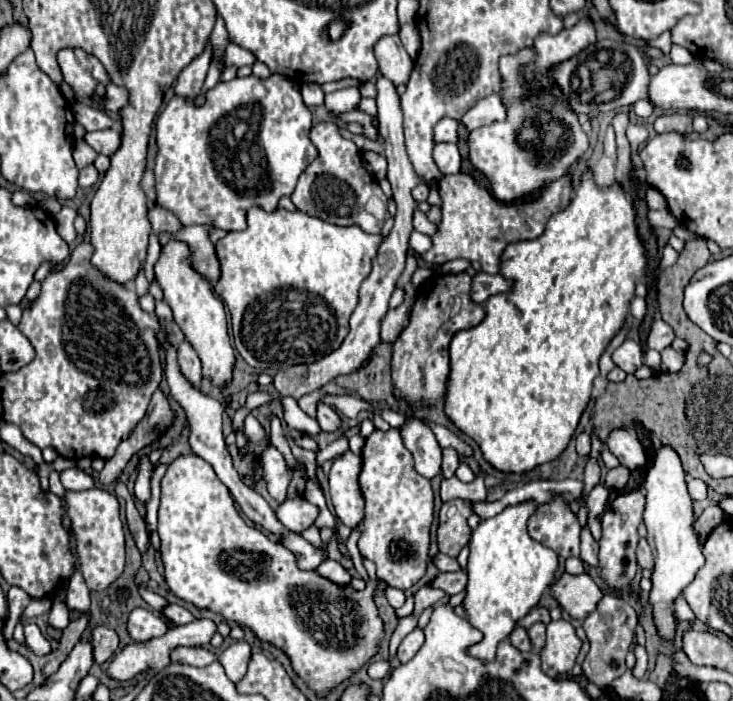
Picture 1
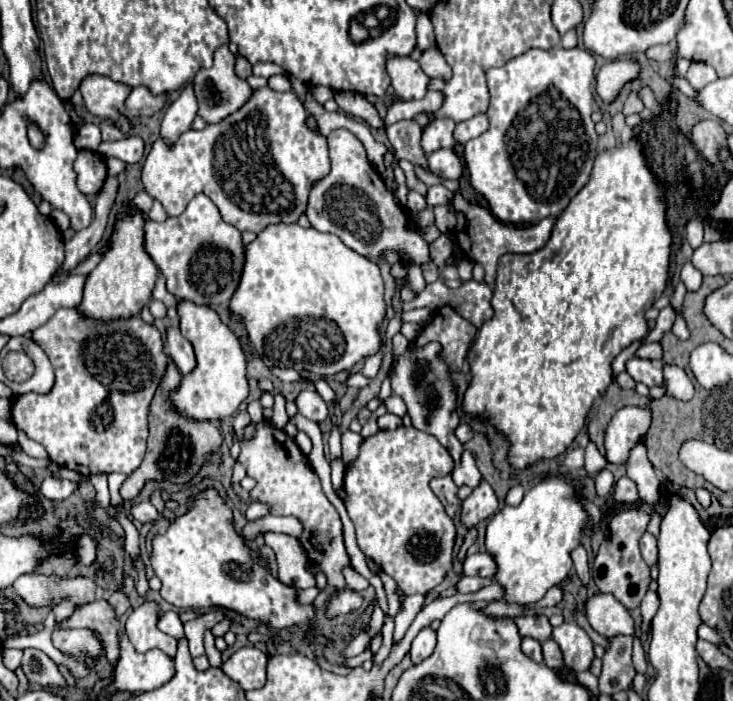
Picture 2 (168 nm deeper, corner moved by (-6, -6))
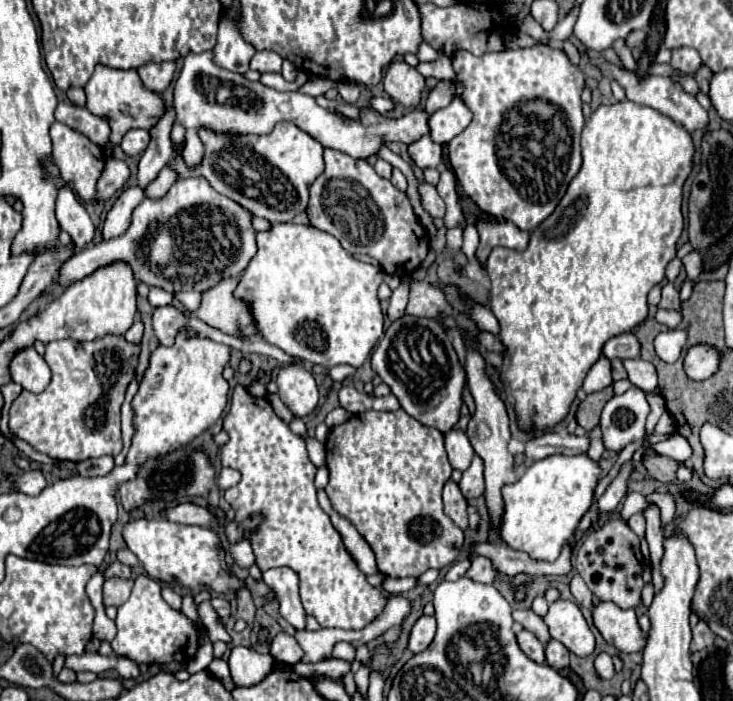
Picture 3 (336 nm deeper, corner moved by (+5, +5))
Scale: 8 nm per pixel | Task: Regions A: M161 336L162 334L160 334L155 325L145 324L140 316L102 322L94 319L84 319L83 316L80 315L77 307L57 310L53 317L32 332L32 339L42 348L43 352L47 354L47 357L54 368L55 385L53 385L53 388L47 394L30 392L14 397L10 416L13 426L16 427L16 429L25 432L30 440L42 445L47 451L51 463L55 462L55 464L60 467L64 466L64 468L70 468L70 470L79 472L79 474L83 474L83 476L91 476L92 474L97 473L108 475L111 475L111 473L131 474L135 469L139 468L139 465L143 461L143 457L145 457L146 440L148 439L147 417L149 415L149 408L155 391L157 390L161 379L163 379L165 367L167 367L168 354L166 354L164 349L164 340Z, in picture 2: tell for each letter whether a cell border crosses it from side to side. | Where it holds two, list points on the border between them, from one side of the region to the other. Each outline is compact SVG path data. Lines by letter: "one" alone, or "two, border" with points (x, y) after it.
A: one

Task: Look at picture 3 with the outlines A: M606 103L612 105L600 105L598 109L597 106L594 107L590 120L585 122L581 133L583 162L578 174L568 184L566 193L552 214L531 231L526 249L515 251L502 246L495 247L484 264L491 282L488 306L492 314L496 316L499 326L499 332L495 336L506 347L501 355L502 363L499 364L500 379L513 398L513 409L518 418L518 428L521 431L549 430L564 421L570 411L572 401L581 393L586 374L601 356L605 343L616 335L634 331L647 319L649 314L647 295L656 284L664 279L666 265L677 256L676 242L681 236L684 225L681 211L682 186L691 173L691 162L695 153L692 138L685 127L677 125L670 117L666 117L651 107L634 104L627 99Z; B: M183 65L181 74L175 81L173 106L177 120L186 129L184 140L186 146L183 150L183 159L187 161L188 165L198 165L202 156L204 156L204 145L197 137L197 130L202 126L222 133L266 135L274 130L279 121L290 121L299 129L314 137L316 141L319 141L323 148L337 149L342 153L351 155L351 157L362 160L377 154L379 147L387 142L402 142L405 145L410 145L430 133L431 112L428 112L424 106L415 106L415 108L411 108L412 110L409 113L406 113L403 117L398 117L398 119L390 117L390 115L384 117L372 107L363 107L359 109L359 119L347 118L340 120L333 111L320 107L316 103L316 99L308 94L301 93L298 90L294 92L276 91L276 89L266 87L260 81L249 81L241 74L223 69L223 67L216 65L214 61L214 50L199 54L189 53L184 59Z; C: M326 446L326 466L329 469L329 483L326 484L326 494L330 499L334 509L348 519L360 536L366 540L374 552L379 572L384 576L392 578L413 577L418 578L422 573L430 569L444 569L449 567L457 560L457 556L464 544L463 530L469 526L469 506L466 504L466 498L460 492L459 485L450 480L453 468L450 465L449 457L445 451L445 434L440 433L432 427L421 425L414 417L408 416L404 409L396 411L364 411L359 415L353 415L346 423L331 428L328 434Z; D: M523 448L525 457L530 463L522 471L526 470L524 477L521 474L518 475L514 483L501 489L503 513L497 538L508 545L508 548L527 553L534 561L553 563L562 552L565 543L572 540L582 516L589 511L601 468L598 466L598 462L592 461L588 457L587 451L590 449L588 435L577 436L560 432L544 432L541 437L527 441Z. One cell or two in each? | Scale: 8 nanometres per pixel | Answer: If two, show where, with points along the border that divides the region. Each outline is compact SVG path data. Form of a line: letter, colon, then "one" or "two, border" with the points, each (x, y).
A: one
B: one
C: two, border (449, 480), (441, 488), (442, 509), (463, 529)
D: two, border (586, 454), (551, 454), (538, 460), (533, 459), (529, 461)

